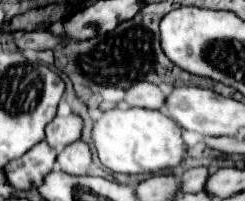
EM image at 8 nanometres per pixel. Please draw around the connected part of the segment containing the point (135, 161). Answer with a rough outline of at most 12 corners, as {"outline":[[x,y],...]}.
{"outline":[[112,108],[94,122],[100,162],[156,174],[184,158],[160,110]]}

